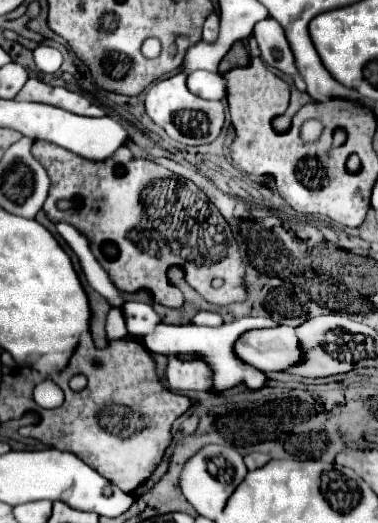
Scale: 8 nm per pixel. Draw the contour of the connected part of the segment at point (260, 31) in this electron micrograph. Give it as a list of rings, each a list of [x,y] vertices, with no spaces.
[[[263,19],[255,25],[253,37],[261,49],[261,59],[295,79],[295,87],[299,91],[306,91],[306,84],[297,77],[297,69],[293,63],[293,53],[289,49],[289,43],[285,39],[285,33],[281,25],[275,19]]]

